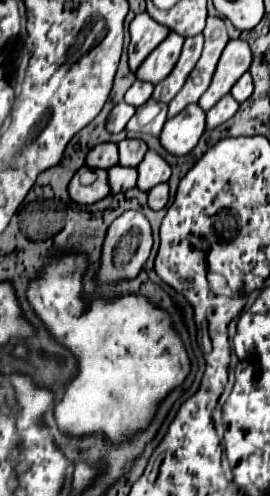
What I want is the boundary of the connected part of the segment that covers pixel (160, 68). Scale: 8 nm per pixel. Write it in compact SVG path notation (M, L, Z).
M170 33L164 43L160 43L160 47L156 47L156 51L152 51L144 63L138 67L136 77L140 81L150 81L150 83L160 83L164 77L168 77L168 73L174 69L180 49L182 49L184 37L178 33Z

